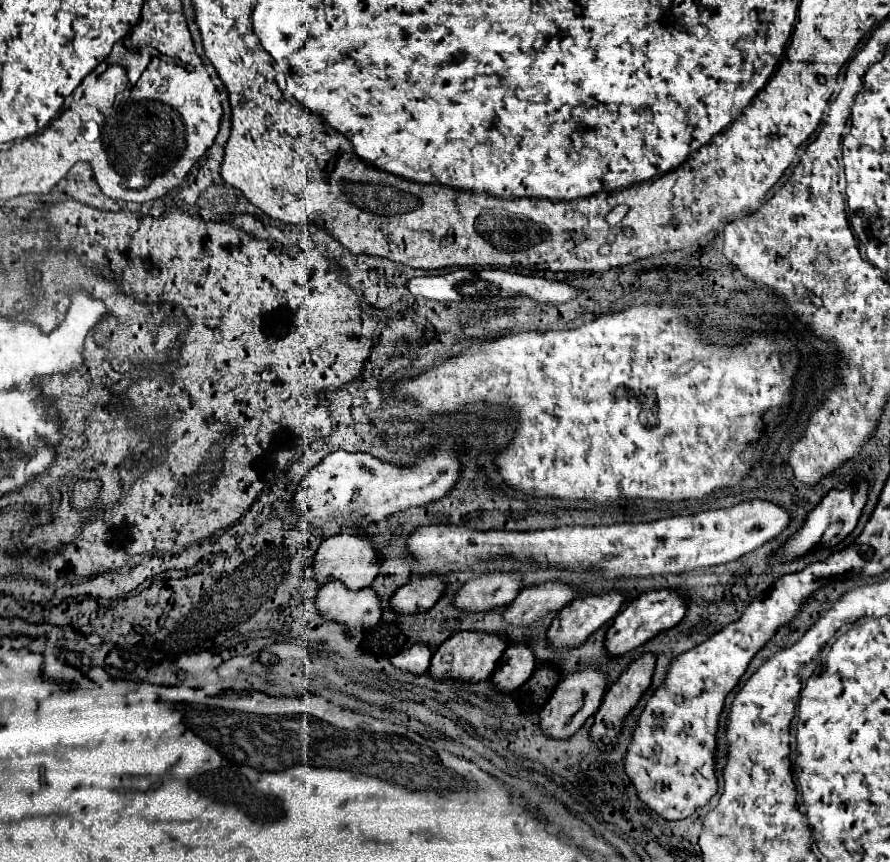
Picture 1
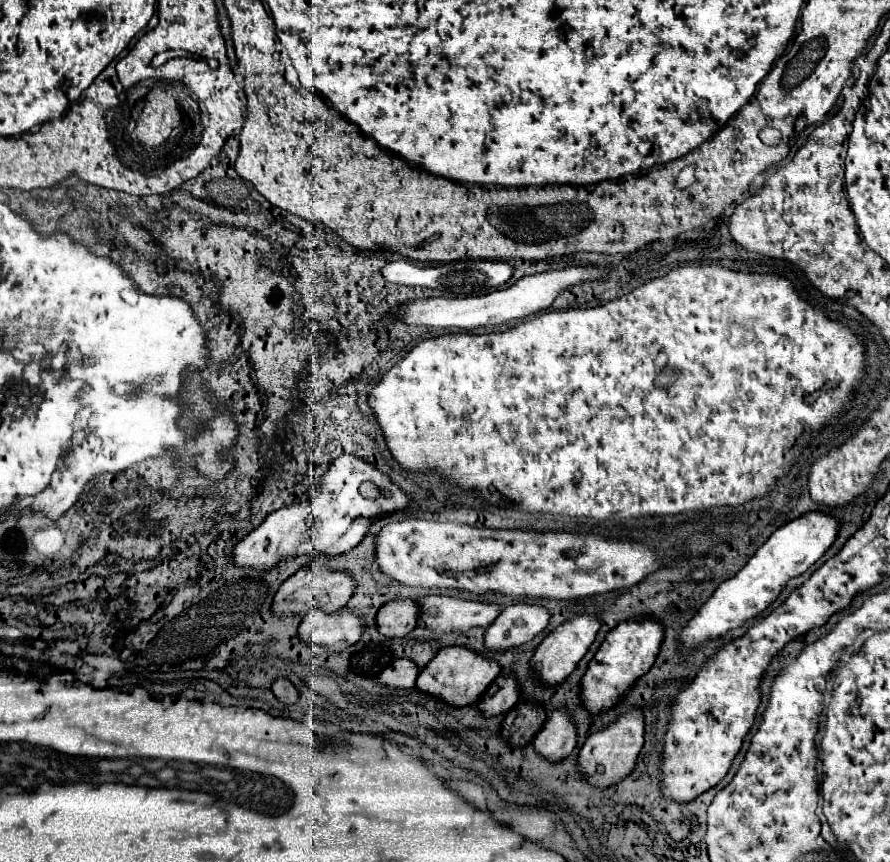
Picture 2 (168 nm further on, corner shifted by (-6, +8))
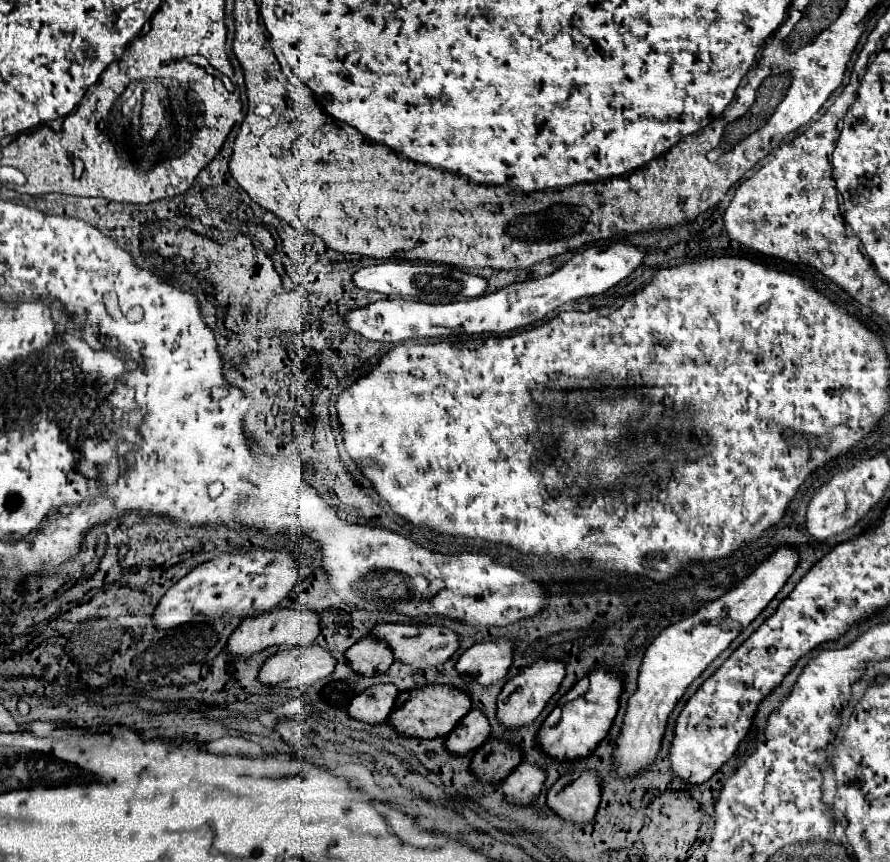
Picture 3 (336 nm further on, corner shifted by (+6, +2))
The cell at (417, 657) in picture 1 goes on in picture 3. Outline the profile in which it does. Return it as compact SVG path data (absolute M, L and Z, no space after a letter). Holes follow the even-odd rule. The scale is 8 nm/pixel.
M383 683L383 685L369 687L351 701L347 713L351 719L371 723L371 725L381 725L389 719L397 695L399 691L395 689L395 685Z

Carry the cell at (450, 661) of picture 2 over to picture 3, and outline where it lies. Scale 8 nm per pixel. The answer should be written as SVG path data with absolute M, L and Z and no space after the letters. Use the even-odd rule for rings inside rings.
M429 685L423 689L413 689L411 693L401 693L397 697L397 703L389 721L401 737L437 739L437 737L449 735L451 729L465 717L469 709L471 709L471 701L467 693L445 685Z

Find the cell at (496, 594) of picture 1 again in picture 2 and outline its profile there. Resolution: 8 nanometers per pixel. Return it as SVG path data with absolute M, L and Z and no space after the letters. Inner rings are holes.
M429 595L419 599L421 615L419 619L435 631L435 635L447 631L463 631L469 627L489 627L497 619L501 607L495 603L461 599L449 595Z

